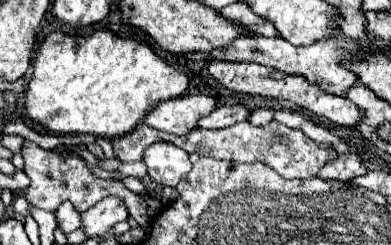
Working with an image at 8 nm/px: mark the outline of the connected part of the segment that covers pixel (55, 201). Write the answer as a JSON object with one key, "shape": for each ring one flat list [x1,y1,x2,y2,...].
{"shape":[[26,141,24,143,24,171,30,177,30,187,24,193,28,203,34,207,40,207,44,211,56,211,60,203,70,201,76,209,90,209,92,205,96,205,98,201,102,201,104,197,118,197,124,201,124,205,128,207,128,215,132,219,138,219,140,227,150,227,152,223,152,215,148,211,148,205,144,203,142,195,138,197,136,193,132,193,130,189,126,189,122,185,122,181,110,181,110,179,98,179,92,175,92,171,84,165,84,159,78,157,76,153,54,153,54,151,44,151,40,149,36,143]]}

